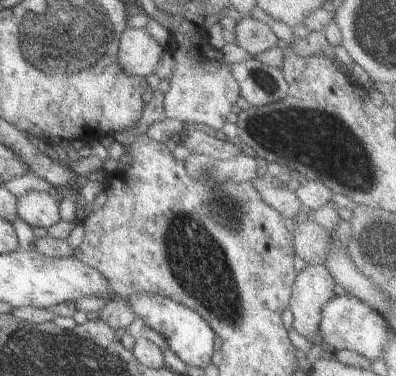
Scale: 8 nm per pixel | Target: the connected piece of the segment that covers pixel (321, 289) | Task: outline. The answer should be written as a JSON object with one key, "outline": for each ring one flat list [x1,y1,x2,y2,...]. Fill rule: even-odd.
{"outline":[[306,264,303,269,294,277,291,293,289,296,289,305,287,309,292,314,292,323,290,329,294,330,298,335,311,343,317,343,320,335,318,335,318,321,320,321,320,309,324,307,324,303,338,292,332,277,328,275,328,271,322,264]]}

